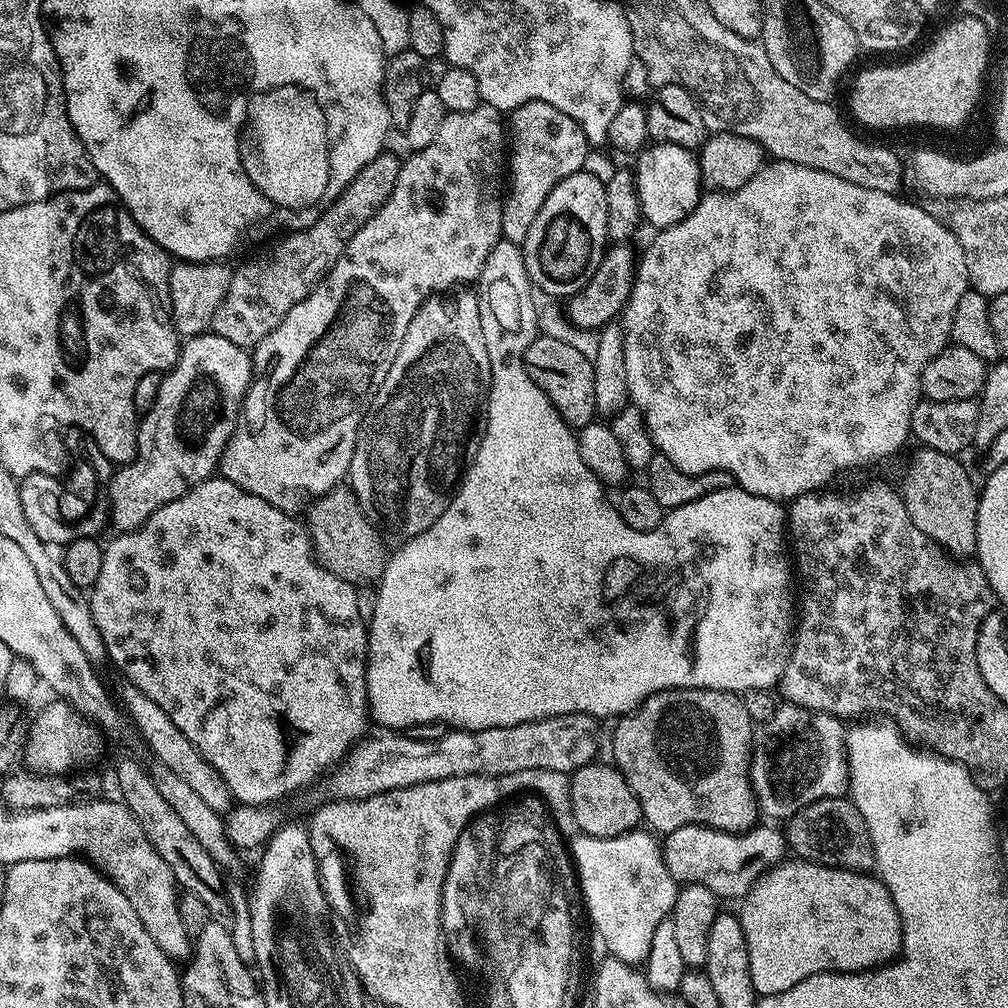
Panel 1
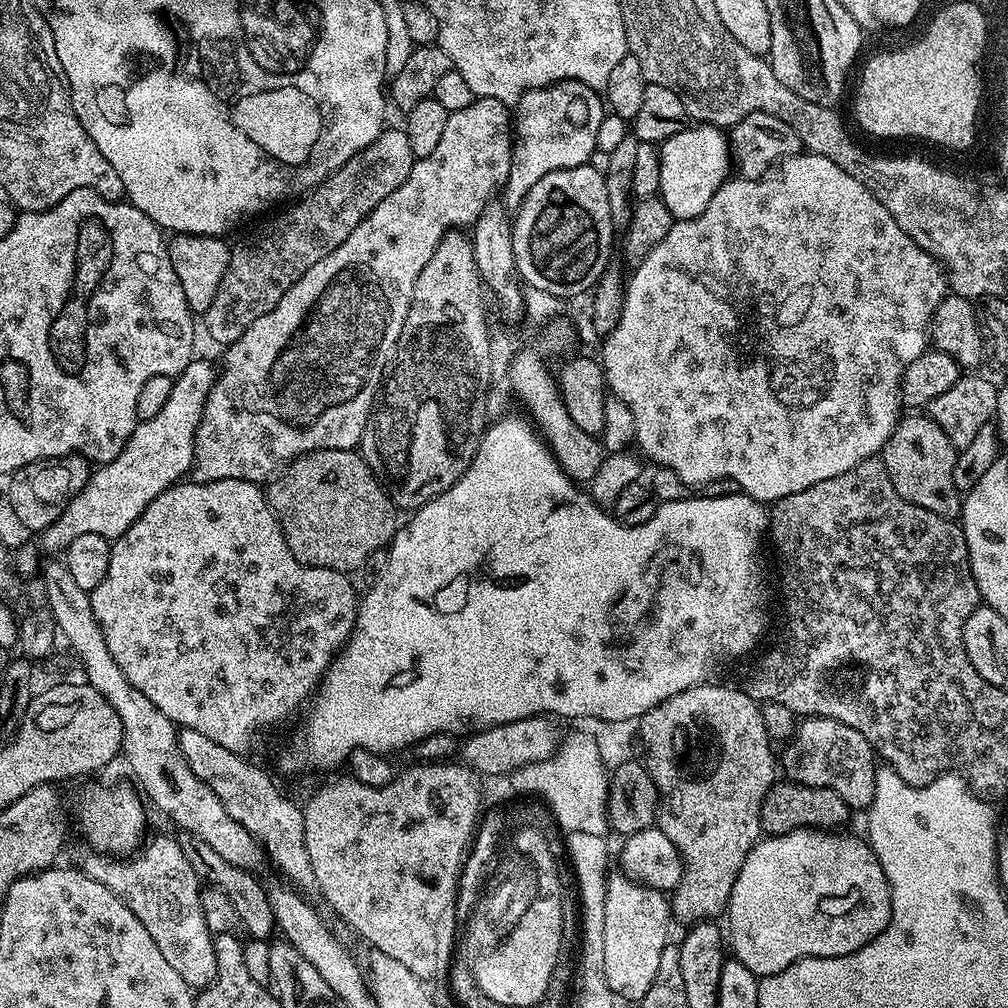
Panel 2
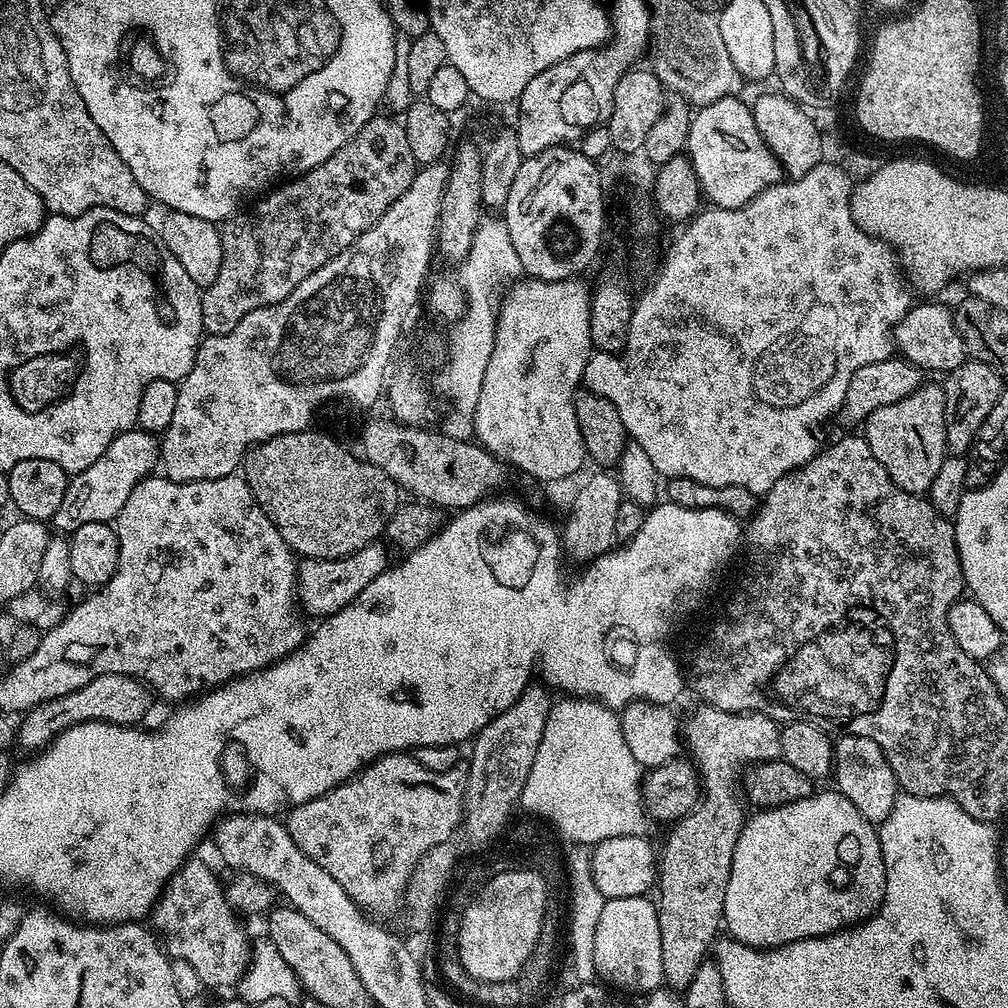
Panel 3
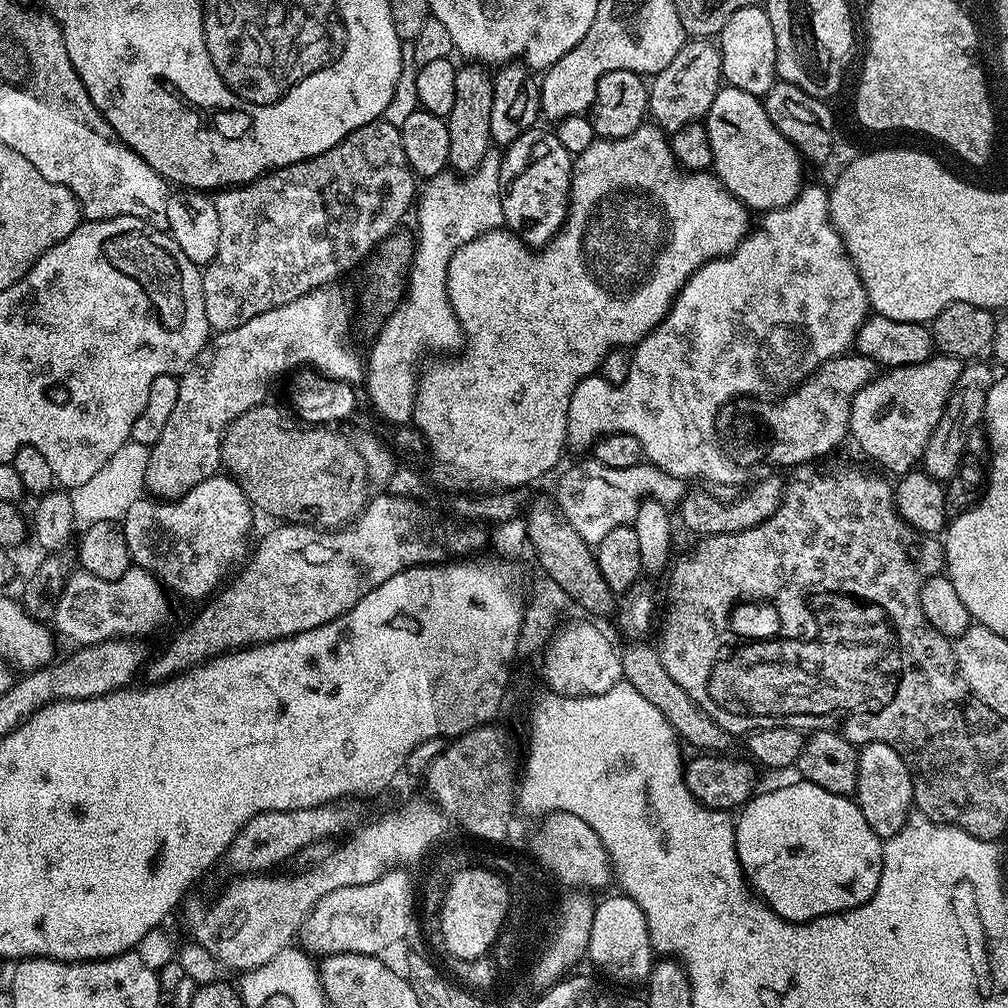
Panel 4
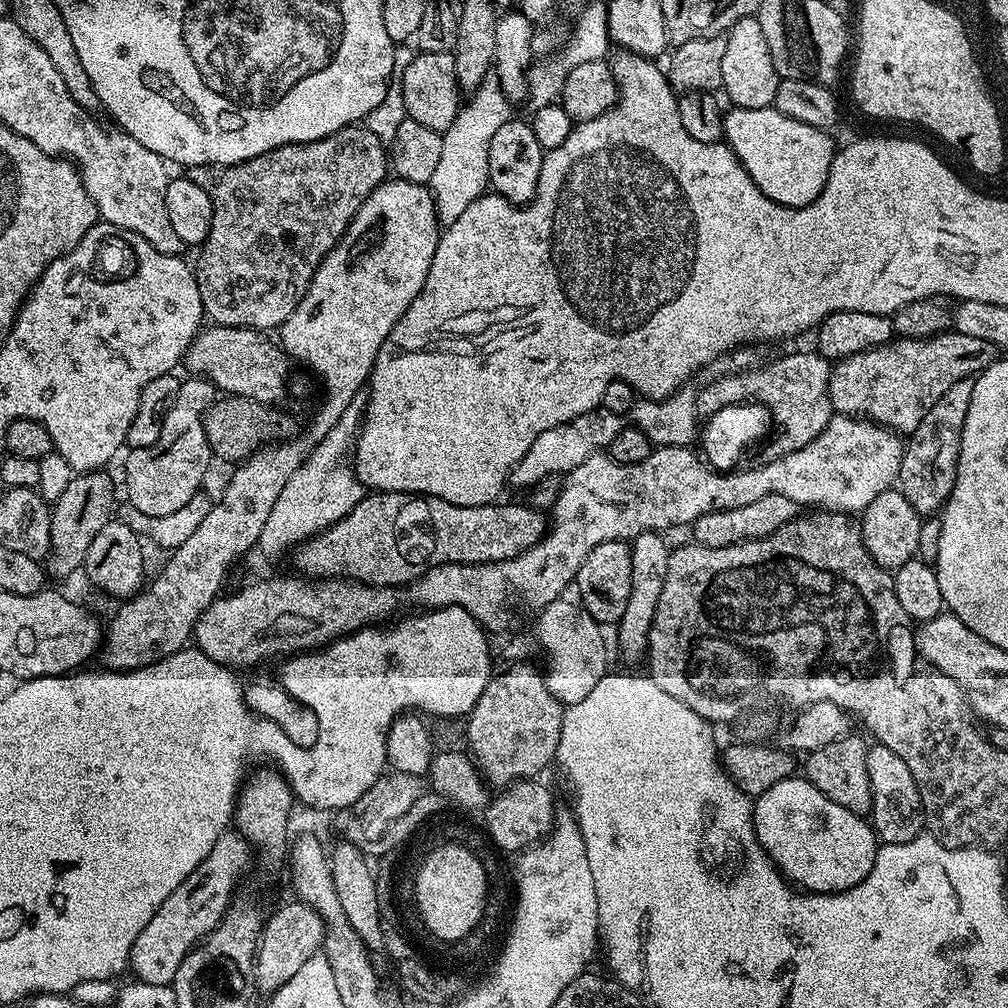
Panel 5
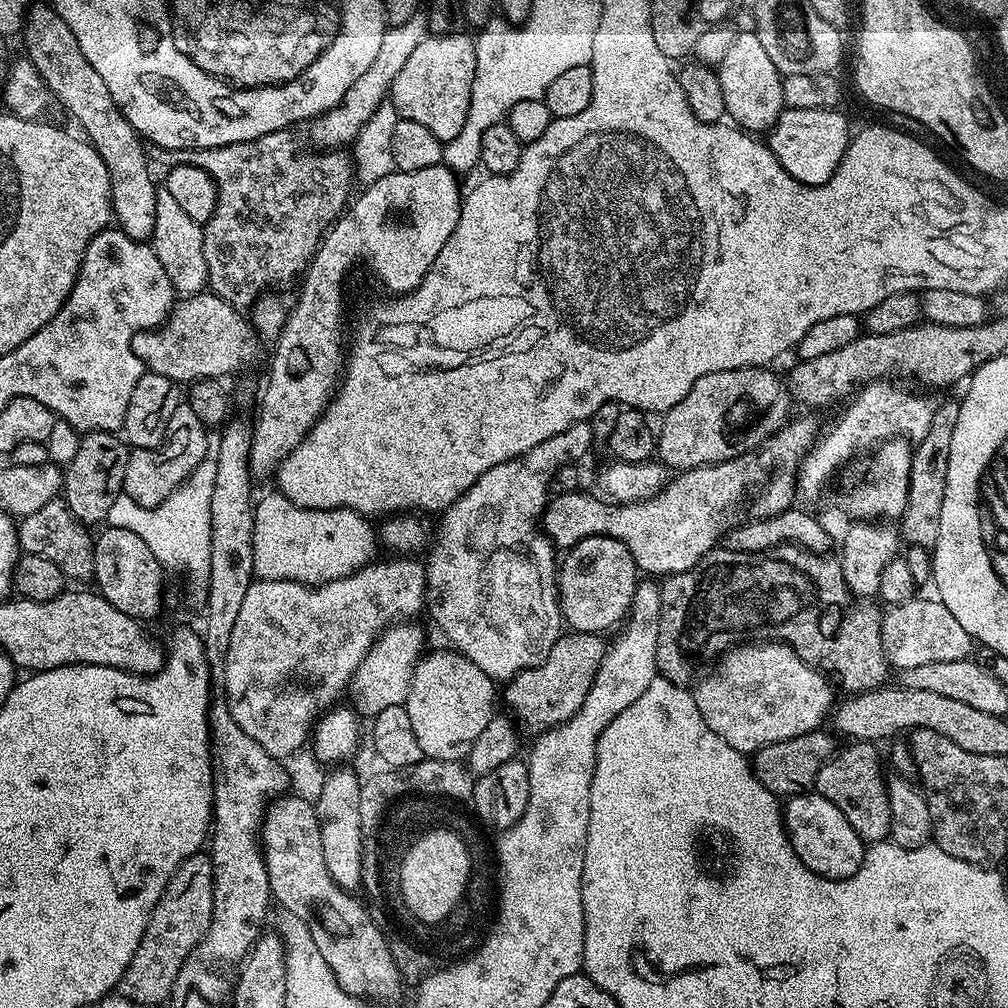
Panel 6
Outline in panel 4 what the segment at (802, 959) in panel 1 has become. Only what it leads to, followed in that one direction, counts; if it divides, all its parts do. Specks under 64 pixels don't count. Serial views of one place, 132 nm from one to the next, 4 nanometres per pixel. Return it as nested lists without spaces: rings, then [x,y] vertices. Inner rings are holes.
[[[797,779],[795,783],[784,784],[781,788],[772,788],[769,792],[762,793],[763,791],[761,791],[759,794],[753,795],[752,799],[739,809],[740,817],[737,815],[734,820],[736,826],[736,853],[740,859],[742,870],[745,876],[748,877],[753,893],[763,900],[769,908],[774,909],[782,919],[795,924],[805,924],[807,920],[829,916],[835,912],[848,912],[851,908],[857,908],[866,902],[870,902],[870,898],[878,890],[878,882],[882,878],[884,845],[882,837],[874,834],[874,830],[870,830],[870,822],[866,822],[866,818],[862,818],[862,810],[856,805],[855,799],[830,794],[830,790],[822,790],[822,786],[814,786],[809,780]]]

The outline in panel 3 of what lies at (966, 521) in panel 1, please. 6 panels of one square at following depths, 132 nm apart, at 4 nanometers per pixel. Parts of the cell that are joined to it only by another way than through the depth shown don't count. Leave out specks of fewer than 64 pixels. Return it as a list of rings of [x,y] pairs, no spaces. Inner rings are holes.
[[[925,382],[921,388],[914,390],[914,394],[902,398],[900,402],[874,410],[874,414],[870,414],[864,421],[862,425],[864,440],[870,446],[870,450],[874,450],[874,458],[882,462],[888,477],[902,490],[917,494],[927,493],[931,489],[934,478],[938,478],[948,447],[945,414],[946,402],[943,387],[939,383]]]

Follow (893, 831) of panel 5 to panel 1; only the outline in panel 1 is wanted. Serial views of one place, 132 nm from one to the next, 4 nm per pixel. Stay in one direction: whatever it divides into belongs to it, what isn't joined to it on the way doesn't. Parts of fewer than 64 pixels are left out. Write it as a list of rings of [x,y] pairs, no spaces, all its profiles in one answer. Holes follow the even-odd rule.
[[[781,703],[774,718],[763,721],[755,729],[752,738],[752,761],[748,767],[748,777],[756,795],[756,807],[769,816],[769,821],[787,822],[793,814],[800,812],[819,800],[831,796],[844,796],[848,792],[848,749],[846,728],[837,718],[825,712],[815,712],[797,704]]]

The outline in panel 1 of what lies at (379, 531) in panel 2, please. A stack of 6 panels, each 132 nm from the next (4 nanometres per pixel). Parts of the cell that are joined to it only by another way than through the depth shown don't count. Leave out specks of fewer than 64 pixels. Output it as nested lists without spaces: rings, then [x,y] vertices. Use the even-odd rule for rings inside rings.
[[[338,486],[317,497],[308,512],[306,527],[316,561],[348,584],[365,585],[383,576],[386,552],[382,550],[381,535],[376,526],[365,518],[351,489]]]

